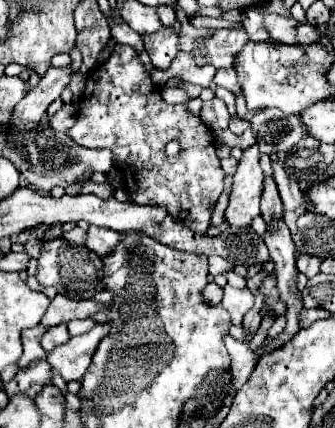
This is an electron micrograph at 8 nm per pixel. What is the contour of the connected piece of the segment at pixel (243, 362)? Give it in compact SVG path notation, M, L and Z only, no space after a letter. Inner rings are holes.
M231 335L225 337L225 345L227 345L229 357L231 357L231 375L233 375L233 379L235 379L233 389L231 389L231 395L235 395L237 389L243 385L243 379L249 379L251 371L255 369L257 357L255 357L255 353L249 349L247 343L235 341Z

